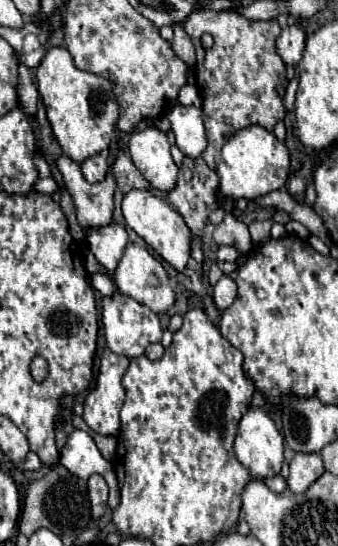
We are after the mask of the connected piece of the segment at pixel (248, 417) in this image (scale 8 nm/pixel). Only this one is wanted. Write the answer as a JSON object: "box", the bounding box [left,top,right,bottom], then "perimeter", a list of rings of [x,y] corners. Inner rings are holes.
{"box":[235,407,283,479],"perimeter":[[[249,407],[249,411],[241,417],[237,437],[235,437],[235,455],[243,467],[249,469],[249,473],[257,479],[275,477],[281,471],[283,465],[283,435],[277,431],[273,419],[257,407]]]}

